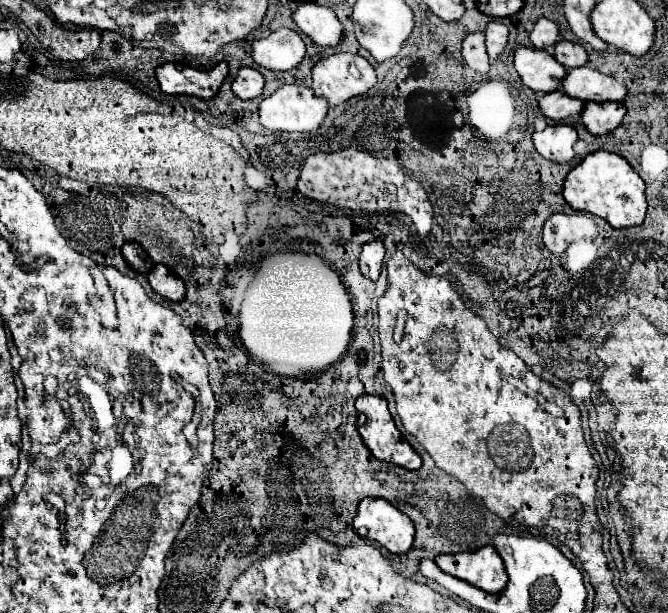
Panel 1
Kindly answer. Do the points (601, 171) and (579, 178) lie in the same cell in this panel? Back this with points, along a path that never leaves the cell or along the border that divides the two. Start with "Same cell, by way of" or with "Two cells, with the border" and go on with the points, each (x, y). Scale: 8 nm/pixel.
Same cell, by way of (591, 176)

